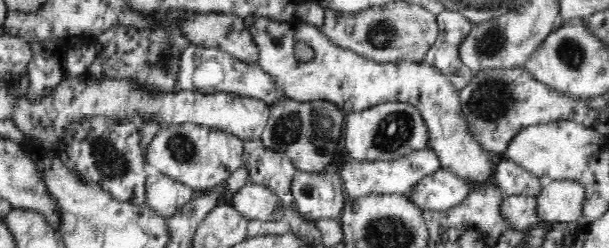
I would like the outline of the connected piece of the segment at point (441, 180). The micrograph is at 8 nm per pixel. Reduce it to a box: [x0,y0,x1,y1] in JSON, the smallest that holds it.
[407,169,477,210]

